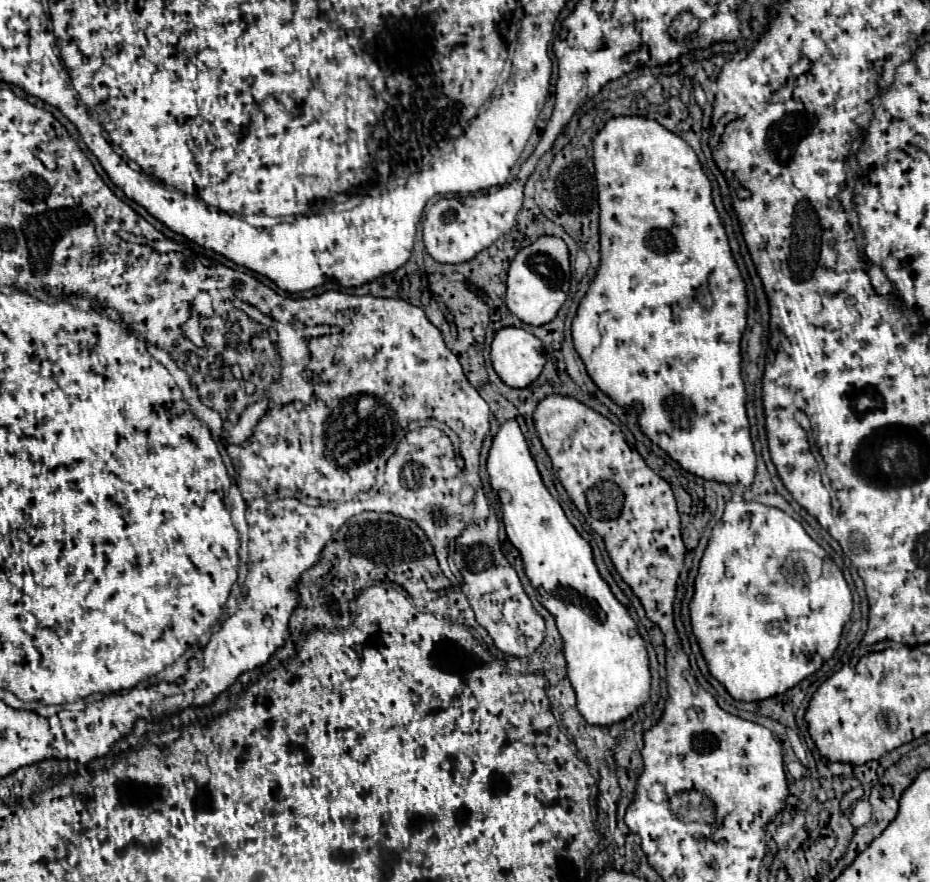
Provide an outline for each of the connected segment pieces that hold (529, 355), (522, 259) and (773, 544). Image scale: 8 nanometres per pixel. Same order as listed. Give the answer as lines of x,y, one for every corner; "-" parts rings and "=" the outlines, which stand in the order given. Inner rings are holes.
504,327
494,335
490,357
494,371
510,387
528,387
546,363
542,343
518,327
=
544,235
538,237
532,245
520,249
508,269
508,291
506,307
512,315
528,325
544,325
552,321
566,301
570,289
570,261
568,247
560,237
=
728,503
722,521
712,529
688,607
692,631
708,671
726,687
730,697
738,701
764,701
782,695
816,673
834,655
842,629
852,615
852,591
838,567
832,573
812,577
806,571
806,555
810,551
822,557
822,549
796,519
760,503

